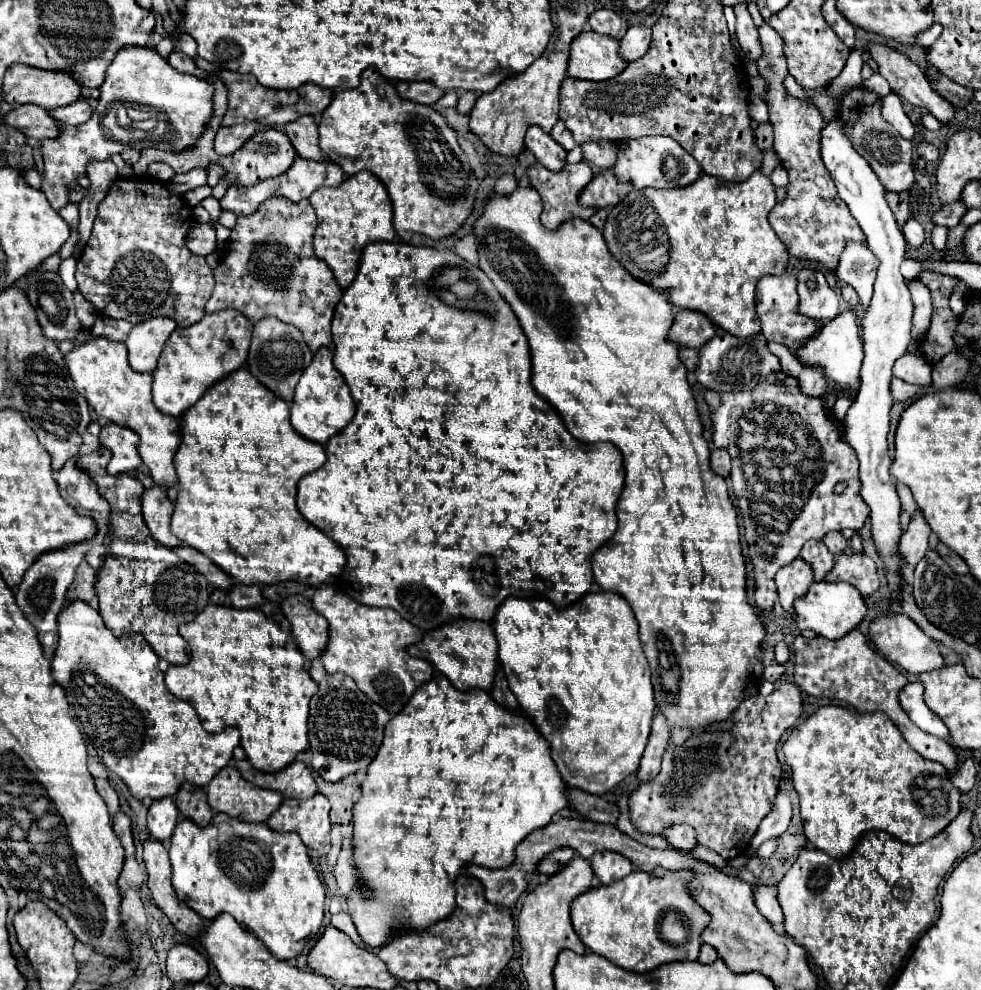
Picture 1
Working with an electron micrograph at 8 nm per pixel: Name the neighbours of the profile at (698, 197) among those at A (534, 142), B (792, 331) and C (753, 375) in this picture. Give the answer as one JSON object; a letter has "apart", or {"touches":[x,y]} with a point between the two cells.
{"A":"apart","B":{"touches":[754,299]},"C":{"touches":[742,337]}}

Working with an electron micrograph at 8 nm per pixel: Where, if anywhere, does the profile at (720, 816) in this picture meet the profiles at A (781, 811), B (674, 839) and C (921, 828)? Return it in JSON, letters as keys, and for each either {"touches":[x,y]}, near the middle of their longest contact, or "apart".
{"A":{"touches":[763,818]},"B":{"touches":[689,827]},"C":{"touches":[797,721]}}

